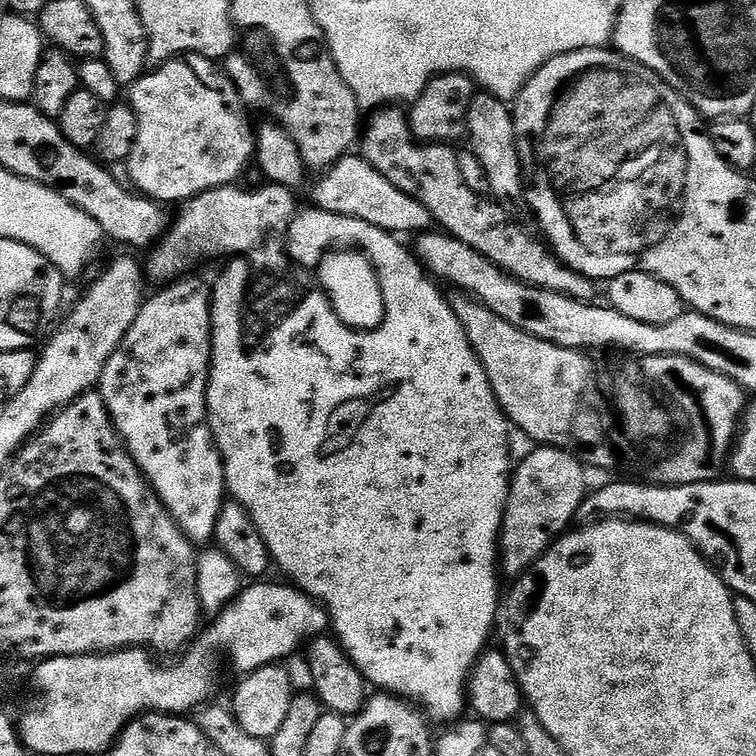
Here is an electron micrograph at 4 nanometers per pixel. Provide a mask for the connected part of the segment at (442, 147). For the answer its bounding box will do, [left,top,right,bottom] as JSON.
[358,106,597,302]

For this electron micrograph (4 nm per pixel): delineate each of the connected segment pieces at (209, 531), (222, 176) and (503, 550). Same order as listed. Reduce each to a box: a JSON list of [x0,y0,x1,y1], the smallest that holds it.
[[98,278,226,546],[126,54,254,206],[498,446,590,578]]

